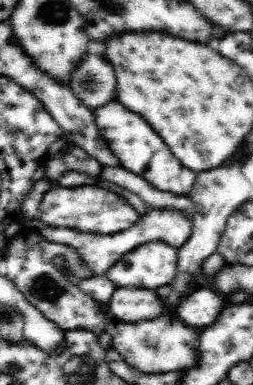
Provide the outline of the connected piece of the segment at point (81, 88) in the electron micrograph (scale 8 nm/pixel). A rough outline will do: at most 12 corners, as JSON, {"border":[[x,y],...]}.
{"border":[[88,54],[71,77],[90,109],[115,100],[115,74],[99,54]]}

